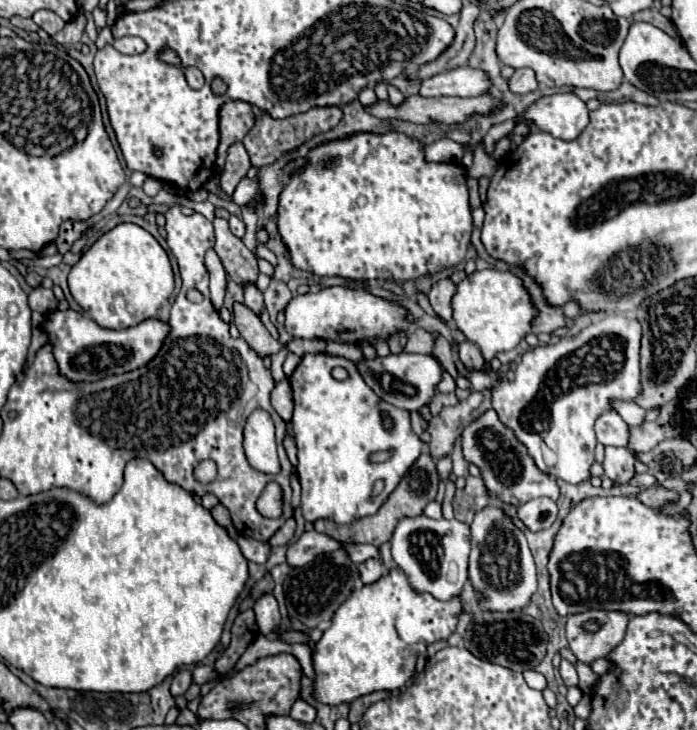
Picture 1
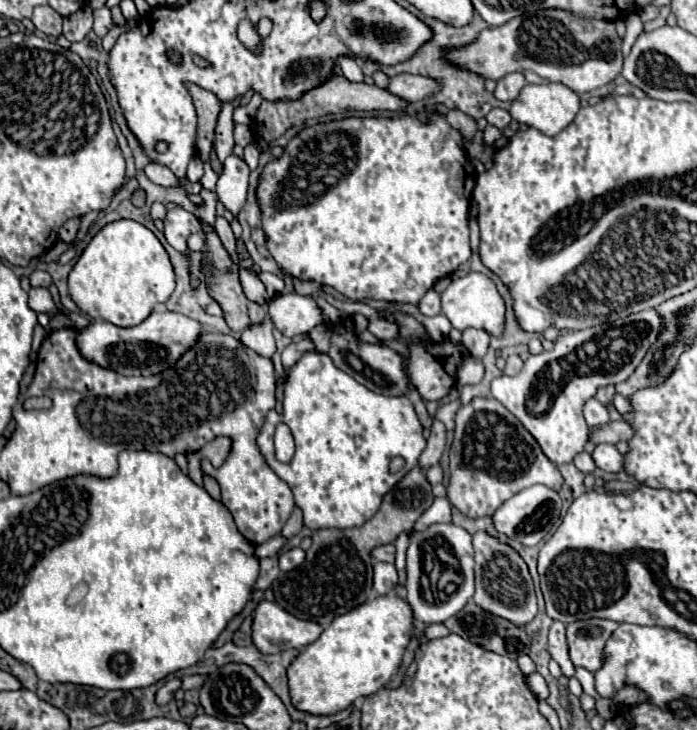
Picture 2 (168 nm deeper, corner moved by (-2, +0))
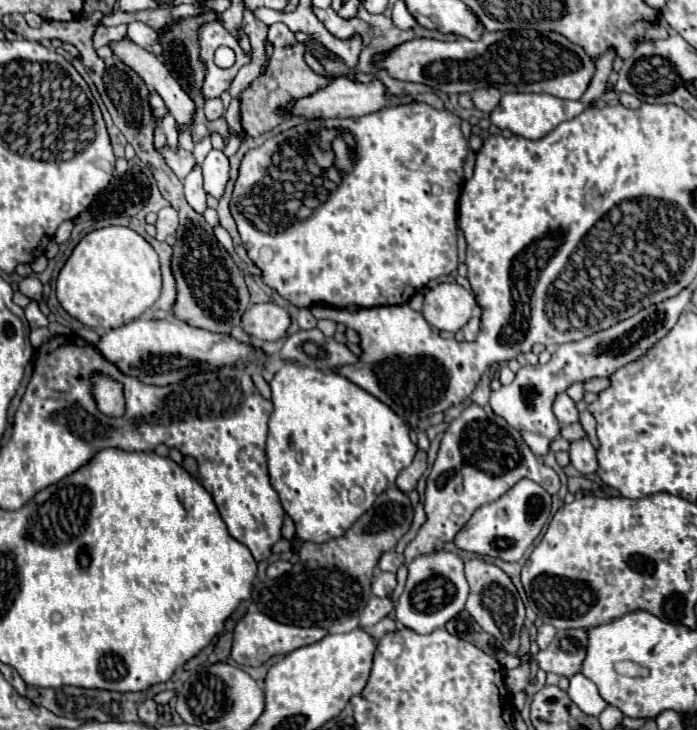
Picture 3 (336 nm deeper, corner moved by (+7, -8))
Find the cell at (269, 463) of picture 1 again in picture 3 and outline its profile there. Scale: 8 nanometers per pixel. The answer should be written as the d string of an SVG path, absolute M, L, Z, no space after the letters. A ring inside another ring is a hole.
M284 363L270 381L270 389L274 403L266 439L270 483L278 491L284 511L292 517L298 539L314 543L336 539L344 535L354 521L368 511L368 507L372 507L382 491L394 485L398 473L412 463L418 447L410 441L410 429L400 415L338 373Z

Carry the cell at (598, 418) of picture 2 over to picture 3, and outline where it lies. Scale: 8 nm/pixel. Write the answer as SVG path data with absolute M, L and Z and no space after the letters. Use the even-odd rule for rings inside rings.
M566 393L556 397L556 403L554 403L554 415L558 417L558 421L560 421L562 425L578 423L578 421L580 421L580 413L578 413L578 409L576 409L576 403L574 403Z

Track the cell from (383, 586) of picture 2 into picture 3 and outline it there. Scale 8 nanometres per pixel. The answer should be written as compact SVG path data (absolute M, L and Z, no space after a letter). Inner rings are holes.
M380 571L376 577L374 577L374 583L372 583L372 593L376 597L386 597L394 591L396 587L396 575L394 573L386 573L386 571Z

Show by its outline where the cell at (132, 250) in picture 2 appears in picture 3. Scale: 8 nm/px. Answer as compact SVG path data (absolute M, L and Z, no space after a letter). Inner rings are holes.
M104 227L88 233L72 251L56 281L60 305L92 329L118 329L150 309L162 289L160 261L152 245L128 227Z

